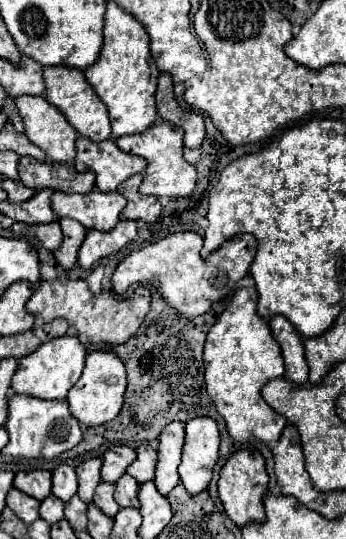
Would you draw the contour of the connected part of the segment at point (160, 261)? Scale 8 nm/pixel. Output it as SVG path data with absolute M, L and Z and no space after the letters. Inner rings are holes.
M194 232L170 234L170 236L162 238L160 242L148 244L146 248L126 256L118 264L118 268L116 268L114 276L112 276L112 286L114 286L116 294L124 294L132 284L152 284L158 292L162 292L162 298L174 310L178 310L186 318L196 318L196 316L202 316L204 312L208 312L214 302L224 300L224 296L234 288L234 284L246 276L254 256L256 256L256 240L254 240L252 234L238 234L238 236L234 236L232 240L224 242L218 250L214 250L206 260L200 258L200 236L198 234L194 234Z

